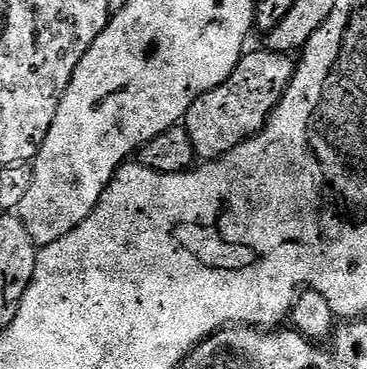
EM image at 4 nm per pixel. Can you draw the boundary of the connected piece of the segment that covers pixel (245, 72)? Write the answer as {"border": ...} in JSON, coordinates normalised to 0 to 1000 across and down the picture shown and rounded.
{"border":[[[722,130],[687,136],[662,144],[632,206],[610,217],[610,228],[545,260],[529,274],[523,293],[512,293],[501,339],[512,369],[523,369],[523,396],[542,431],[608,428],[725,350],[738,304],[757,290],[774,249],[801,214],[807,168],[793,149],[757,146]]]}

